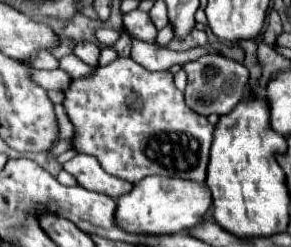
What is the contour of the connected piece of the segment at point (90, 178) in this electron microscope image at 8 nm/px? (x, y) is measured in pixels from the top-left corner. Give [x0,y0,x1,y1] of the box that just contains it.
[63,154,133,198]

